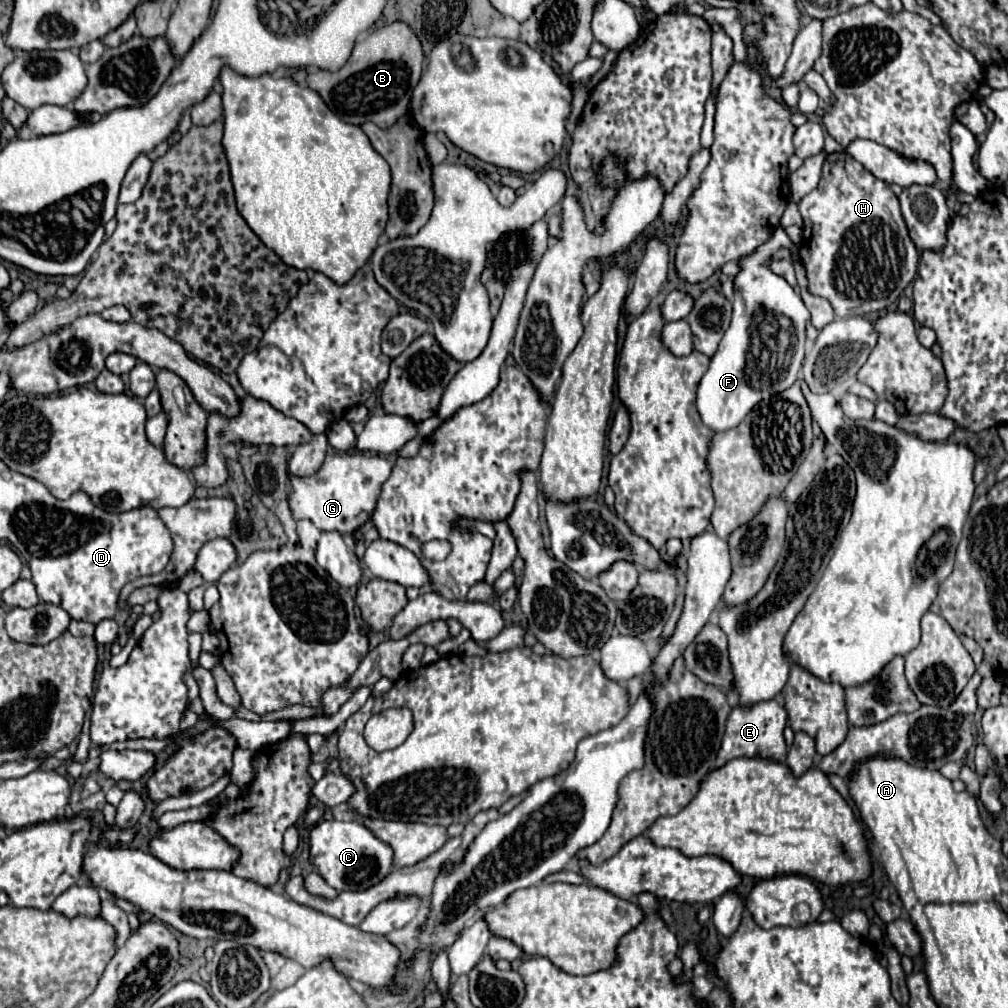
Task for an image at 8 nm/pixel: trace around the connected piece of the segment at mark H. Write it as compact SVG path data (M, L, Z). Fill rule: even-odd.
M835 152L827 156L819 186L799 202L799 212L805 222L799 256L807 270L809 292L827 298L839 318L845 318L849 314L863 316L867 312L887 310L903 294L907 284L915 278L919 250L907 234L897 196L893 194L889 184L877 180L871 172L859 166L859 162L855 162L847 152Z

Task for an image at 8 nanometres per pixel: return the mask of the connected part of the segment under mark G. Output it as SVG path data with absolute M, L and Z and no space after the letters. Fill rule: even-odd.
M327 452L323 466L317 474L307 478L289 476L289 504L293 518L311 520L319 530L337 530L341 534L353 534L363 526L373 510L381 490L381 484L391 474L391 462L379 454L363 452Z

